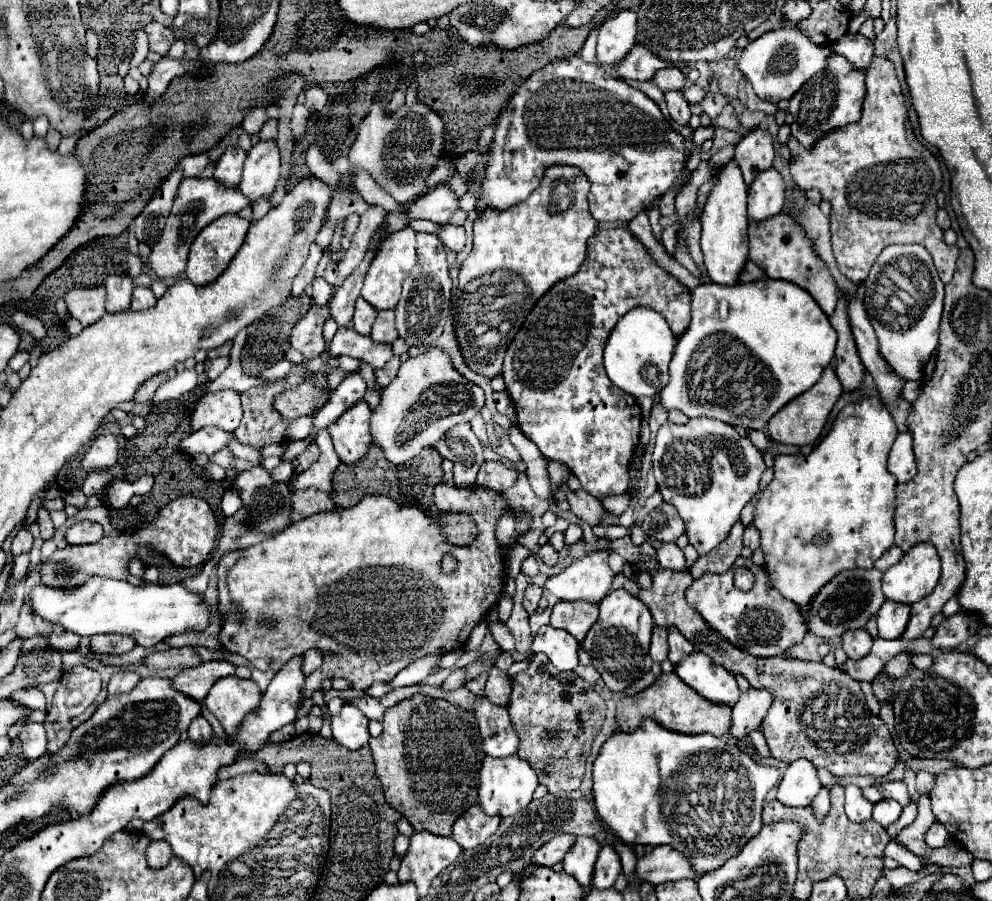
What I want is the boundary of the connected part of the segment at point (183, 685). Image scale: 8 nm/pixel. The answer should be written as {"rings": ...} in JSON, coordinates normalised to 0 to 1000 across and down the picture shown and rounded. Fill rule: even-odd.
{"rings":[[[212,733],[212,735],[200,737],[200,741],[183,744],[173,755],[175,755],[177,766],[204,779],[208,775],[210,766],[214,764],[214,759],[226,750],[236,750],[236,744],[238,744],[238,739],[234,735]]]}

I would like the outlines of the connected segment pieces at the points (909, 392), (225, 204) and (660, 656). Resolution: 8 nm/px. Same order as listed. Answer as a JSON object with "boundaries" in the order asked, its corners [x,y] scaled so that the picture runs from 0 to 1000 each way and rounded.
{"boundaries":[[[[914,423],[909,433],[909,441],[915,446],[922,445],[928,434],[928,425],[923,423]]],[[[185,198],[179,206],[179,215],[175,220],[173,235],[169,240],[167,253],[163,257],[161,269],[151,280],[151,295],[161,309],[179,309],[188,297],[188,286],[192,271],[200,262],[200,257],[210,251],[214,244],[226,240],[226,238],[238,238],[246,233],[248,229],[254,229],[248,218],[240,213],[240,209],[224,209],[220,200],[214,198]]],[[[661,695],[657,701],[657,715],[655,715],[655,730],[659,735],[669,735],[673,728],[673,710],[671,710],[671,697]]]]}

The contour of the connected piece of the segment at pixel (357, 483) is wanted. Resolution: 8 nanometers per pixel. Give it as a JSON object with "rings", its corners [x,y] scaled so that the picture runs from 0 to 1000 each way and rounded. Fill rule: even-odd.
{"rings":[[[375,495],[371,499],[371,504],[359,513],[359,515],[343,515],[335,528],[335,546],[333,553],[339,562],[343,564],[353,564],[357,559],[361,559],[367,550],[375,550],[375,548],[383,548],[383,550],[391,550],[395,555],[399,555],[401,559],[417,559],[423,562],[425,566],[433,568],[435,573],[442,573],[444,568],[438,562],[438,553],[435,553],[435,544],[440,537],[444,537],[446,533],[446,506],[440,502],[440,497],[427,497],[423,506],[419,506],[417,511],[411,511],[409,515],[397,517],[393,515],[385,499],[381,495]]]}

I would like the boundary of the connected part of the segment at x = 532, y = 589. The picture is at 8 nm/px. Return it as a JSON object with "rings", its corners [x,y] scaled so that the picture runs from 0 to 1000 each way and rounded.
{"rings":[[[532,648],[530,657],[528,657],[528,675],[530,675],[530,679],[532,679],[532,681],[540,679],[544,661],[546,661],[546,653],[542,653],[540,648]]]}

